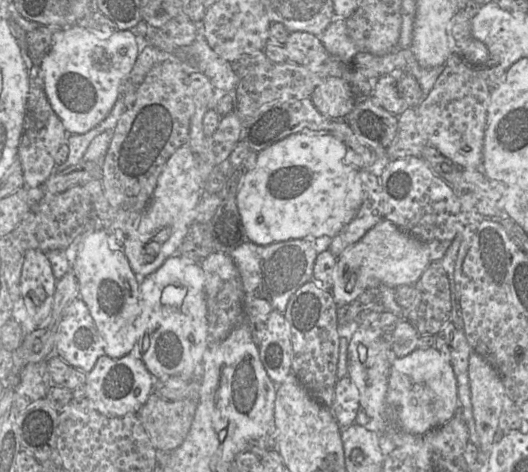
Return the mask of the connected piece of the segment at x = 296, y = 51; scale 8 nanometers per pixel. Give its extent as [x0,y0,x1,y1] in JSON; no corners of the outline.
[285,31,333,72]

